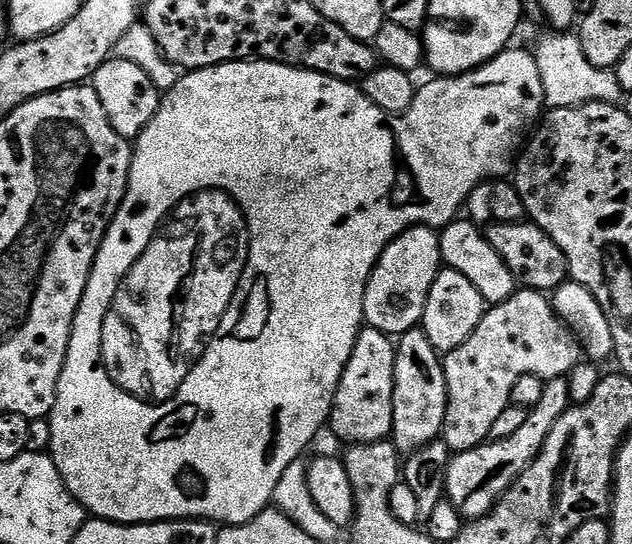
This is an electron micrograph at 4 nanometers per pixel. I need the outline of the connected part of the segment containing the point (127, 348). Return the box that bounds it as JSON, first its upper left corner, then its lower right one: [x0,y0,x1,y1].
[49,49,545,527]

